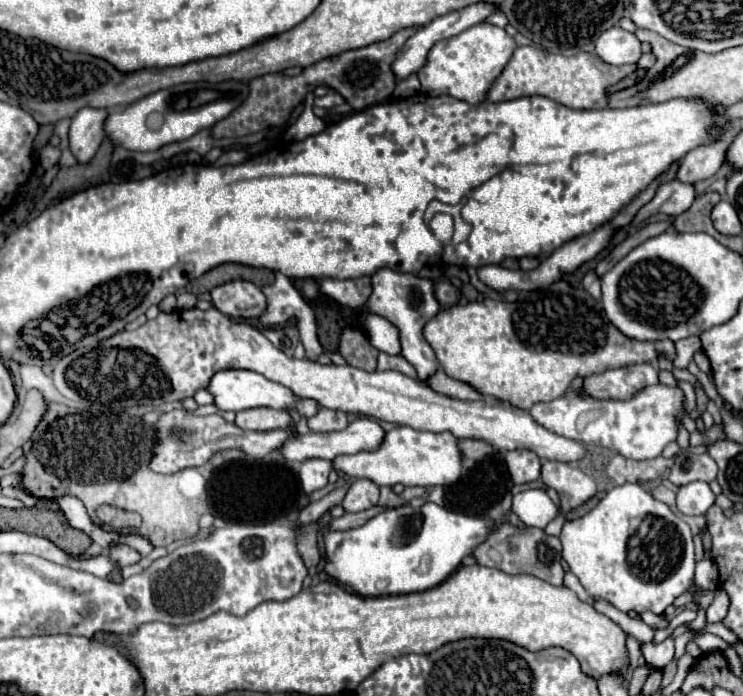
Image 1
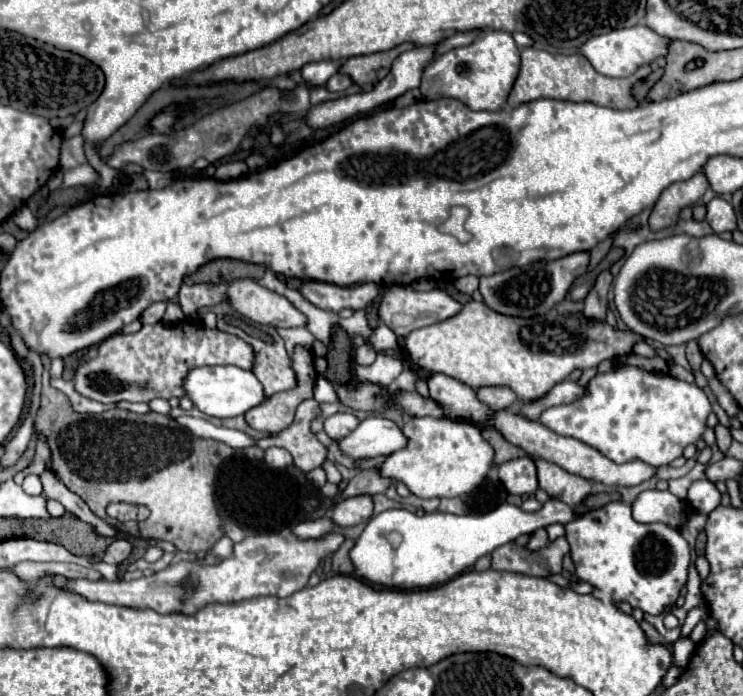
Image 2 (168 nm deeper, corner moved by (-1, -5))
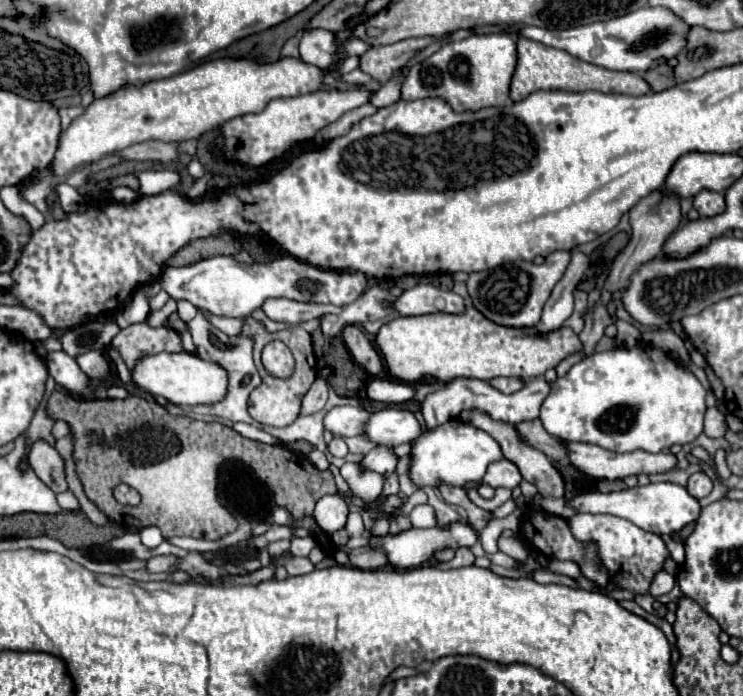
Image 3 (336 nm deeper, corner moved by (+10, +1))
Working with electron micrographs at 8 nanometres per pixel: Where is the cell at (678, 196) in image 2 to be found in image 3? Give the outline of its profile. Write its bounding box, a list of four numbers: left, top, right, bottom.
[603,190,681,294]

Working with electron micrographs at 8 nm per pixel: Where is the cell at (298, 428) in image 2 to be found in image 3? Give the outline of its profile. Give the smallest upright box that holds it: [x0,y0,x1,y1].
[301,366,331,414]

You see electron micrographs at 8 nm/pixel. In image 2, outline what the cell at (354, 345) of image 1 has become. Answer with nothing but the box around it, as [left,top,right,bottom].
[354,344,376,366]

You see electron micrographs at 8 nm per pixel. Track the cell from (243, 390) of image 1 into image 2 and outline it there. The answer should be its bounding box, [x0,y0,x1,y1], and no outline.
[186,366,266,418]

